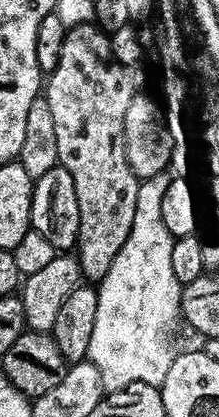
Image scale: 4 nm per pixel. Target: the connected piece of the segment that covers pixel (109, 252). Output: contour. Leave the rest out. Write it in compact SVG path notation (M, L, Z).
M95 24L71 26L64 34L64 43L62 55L58 61L58 67L54 67L52 73L47 74L46 84L42 89L42 96L50 103L50 112L54 115L54 132L58 138L58 162L63 165L66 171L70 171L70 179L74 179L74 191L78 194L78 215L80 216L80 230L76 240L75 256L80 258L80 272L89 282L99 283L110 269L111 263L119 249L125 243L127 236L130 235L130 229L134 222L135 203L138 200L138 189L141 185L141 178L134 175L130 163L126 159L126 110L130 108L130 99L134 92L133 74L124 68L124 64L116 57L115 50L112 49L112 38L103 28Z

